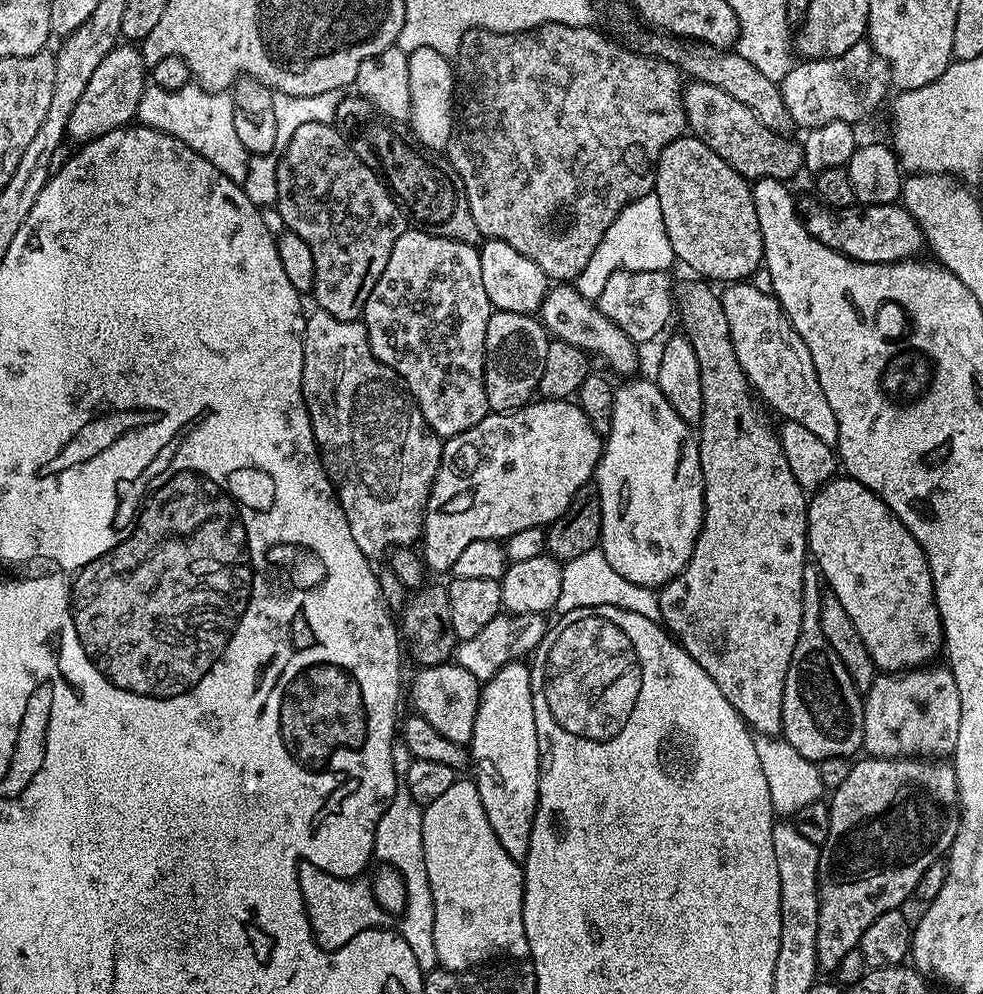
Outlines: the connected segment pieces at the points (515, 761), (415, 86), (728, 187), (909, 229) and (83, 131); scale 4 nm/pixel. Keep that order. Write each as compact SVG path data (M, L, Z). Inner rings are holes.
M527 663L504 664L489 680L483 681L480 705L474 718L474 730L470 741L470 764L471 767L476 767L474 783L478 790L478 798L482 798L486 818L490 818L490 827L494 829L494 834L498 834L498 842L502 842L502 850L506 850L510 858L523 862L530 850L530 834L540 793L540 755L532 705L532 670Z
M423 48L408 53L410 66L410 110L407 123L419 143L428 150L444 150L448 147L454 131L454 97L456 96L456 73L449 57L438 50Z
M685 134L679 136L674 142L670 142L662 150L662 154L656 163L656 186L654 195L658 198L658 206L662 206L662 222L666 226L666 234L670 238L670 246L674 250L676 260L684 263L686 267L693 268L697 277L703 278L708 282L717 282L716 280L724 280L723 282L744 282L752 278L756 271L764 263L764 243L762 242L762 230L758 226L758 214L754 210L754 198L752 197L752 184L745 180L735 172L722 158L718 158L718 154L714 154L714 150L710 150L710 146L706 146L697 136Z
M899 203L838 208L831 215L832 224L824 220L820 224L820 229L815 229L816 239L832 247L835 252L841 252L844 256L849 256L850 259L858 262L896 264L900 260L919 257L920 247L923 249L926 244L923 230Z
M120 42L98 62L98 70L86 82L86 90L82 90L82 98L74 105L68 123L69 141L83 146L102 138L102 134L110 134L110 130L118 130L131 125L136 120L138 102L142 102L142 94L148 84L148 66L139 47L132 42Z

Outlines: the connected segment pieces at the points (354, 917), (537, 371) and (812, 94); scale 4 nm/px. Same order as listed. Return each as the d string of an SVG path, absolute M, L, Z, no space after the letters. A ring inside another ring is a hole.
M370 849L364 856L364 864L356 868L348 876L332 876L332 872L324 872L324 868L316 868L316 872L308 872L308 880L300 880L304 872L296 872L296 892L300 892L300 909L302 910L302 922L308 927L307 937L311 939L311 945L321 950L326 950L326 954L341 952L343 947L352 944L352 940L372 930L372 922L380 914L392 914L394 909L388 908L384 900L380 900L380 894L376 888L376 880L383 876L385 871L391 869L387 859L379 855L378 850ZM360 876L368 876L367 887L360 884Z
M493 311L484 347L484 385L492 412L513 412L537 395L549 343L548 331L535 315Z
M867 42L850 46L846 54L834 58L793 63L790 74L779 81L782 102L786 102L786 110L790 110L793 125L800 127L801 124L804 130L826 126L826 122L835 120L859 125L859 120L866 119L884 99L889 99L891 84L888 63Z

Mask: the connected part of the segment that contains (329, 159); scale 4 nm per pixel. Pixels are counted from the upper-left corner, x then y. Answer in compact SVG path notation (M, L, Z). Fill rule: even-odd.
M306 122L305 125L299 126L288 144L282 148L282 154L284 157L281 155L276 165L277 198L274 208L275 211L280 211L280 216L284 219L283 227L287 231L298 234L298 238L302 238L306 246L310 246L310 254L314 254L314 286L311 295L316 296L315 307L339 320L360 320L364 314L366 298L370 298L370 290L374 290L378 278L382 278L382 270L386 270L386 262L390 262L390 250L394 250L394 242L398 242L398 238L406 230L405 209L401 207L388 185L378 175L377 169L367 159L360 160L359 154L348 145L347 138L332 124Z

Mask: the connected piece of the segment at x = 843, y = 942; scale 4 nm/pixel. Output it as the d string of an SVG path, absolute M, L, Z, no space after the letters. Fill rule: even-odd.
M940 758L857 759L842 786L831 793L830 834L822 845L816 885L820 888L816 962L828 974L858 947L862 934L878 914L900 908L918 886L918 878L952 847L960 826L960 791L956 769Z

